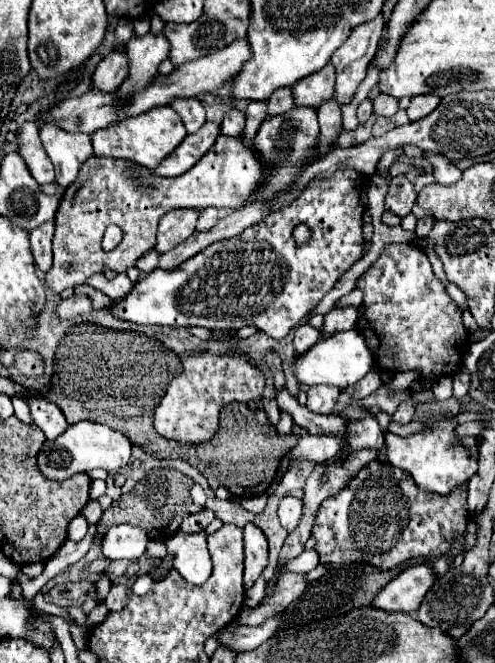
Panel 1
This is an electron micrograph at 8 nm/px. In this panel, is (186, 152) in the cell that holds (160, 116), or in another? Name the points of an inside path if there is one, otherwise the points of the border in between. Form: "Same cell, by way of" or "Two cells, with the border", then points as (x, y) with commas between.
Two cells, with the border (150, 168), (158, 167), (159, 163), (163, 162), (163, 159), (166, 159), (179, 147), (188, 134)

